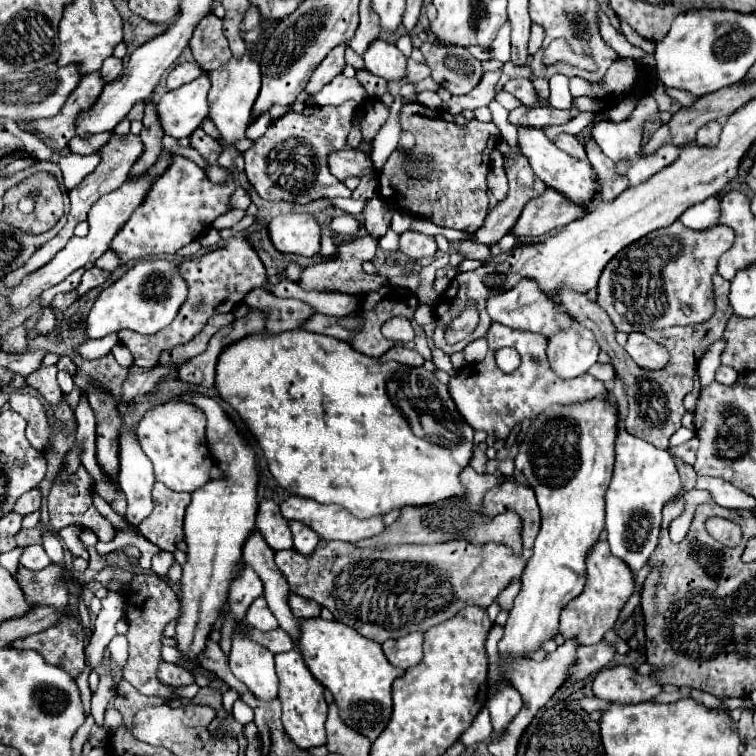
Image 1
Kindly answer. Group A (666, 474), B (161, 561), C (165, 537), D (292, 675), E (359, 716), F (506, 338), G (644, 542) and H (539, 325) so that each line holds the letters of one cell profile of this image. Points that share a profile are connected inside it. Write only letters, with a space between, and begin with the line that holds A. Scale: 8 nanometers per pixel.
A G
B
C
D
E
F
H

